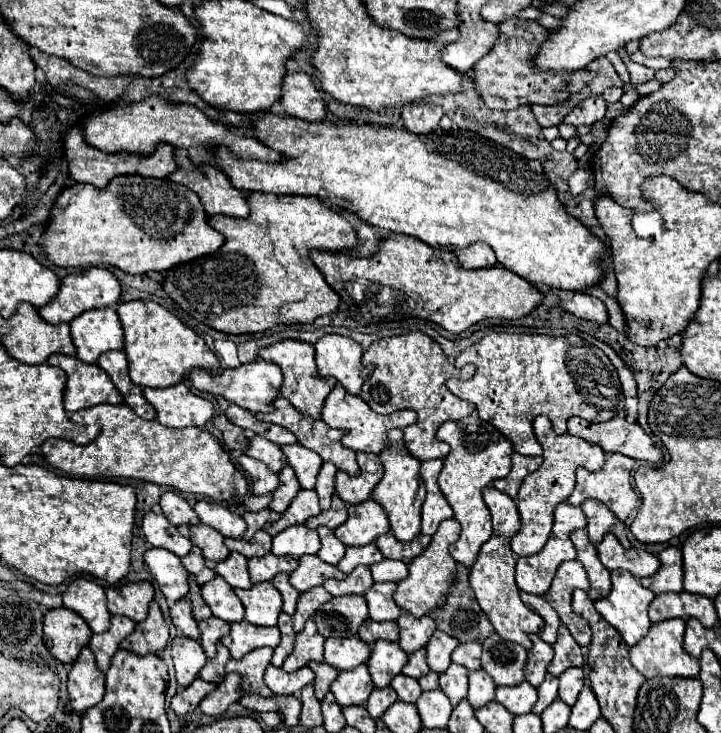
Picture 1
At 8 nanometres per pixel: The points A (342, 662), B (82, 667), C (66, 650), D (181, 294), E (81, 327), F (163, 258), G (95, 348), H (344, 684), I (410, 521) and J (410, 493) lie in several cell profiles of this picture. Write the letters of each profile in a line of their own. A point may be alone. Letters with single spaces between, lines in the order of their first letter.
A
B
C
D
E G
F
H
I J

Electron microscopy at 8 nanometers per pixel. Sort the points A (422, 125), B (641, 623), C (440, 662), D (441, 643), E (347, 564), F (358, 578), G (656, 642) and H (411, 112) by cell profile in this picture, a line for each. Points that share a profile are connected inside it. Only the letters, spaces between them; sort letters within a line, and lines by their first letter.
A H
B
C D
E
F
G

